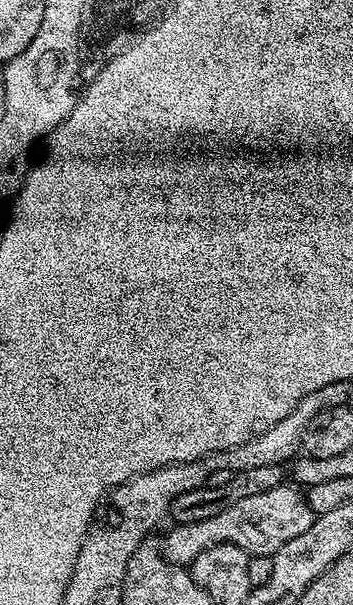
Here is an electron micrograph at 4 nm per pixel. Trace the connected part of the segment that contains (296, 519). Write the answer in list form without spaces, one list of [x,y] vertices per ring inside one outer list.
[[[282,484],[271,488],[271,492],[261,493],[260,496],[247,496],[247,500],[239,500],[239,504],[231,504],[231,508],[223,508],[223,512],[219,512],[207,520],[174,525],[172,527],[174,530],[167,531],[165,539],[160,539],[159,545],[161,554],[168,562],[186,568],[192,567],[195,556],[199,556],[199,552],[203,552],[208,546],[224,542],[230,542],[243,548],[251,556],[255,554],[271,556],[276,550],[283,548],[283,544],[287,544],[287,540],[295,540],[295,536],[307,532],[307,528],[311,528],[314,517],[313,509],[309,507],[308,497],[296,485]]]

